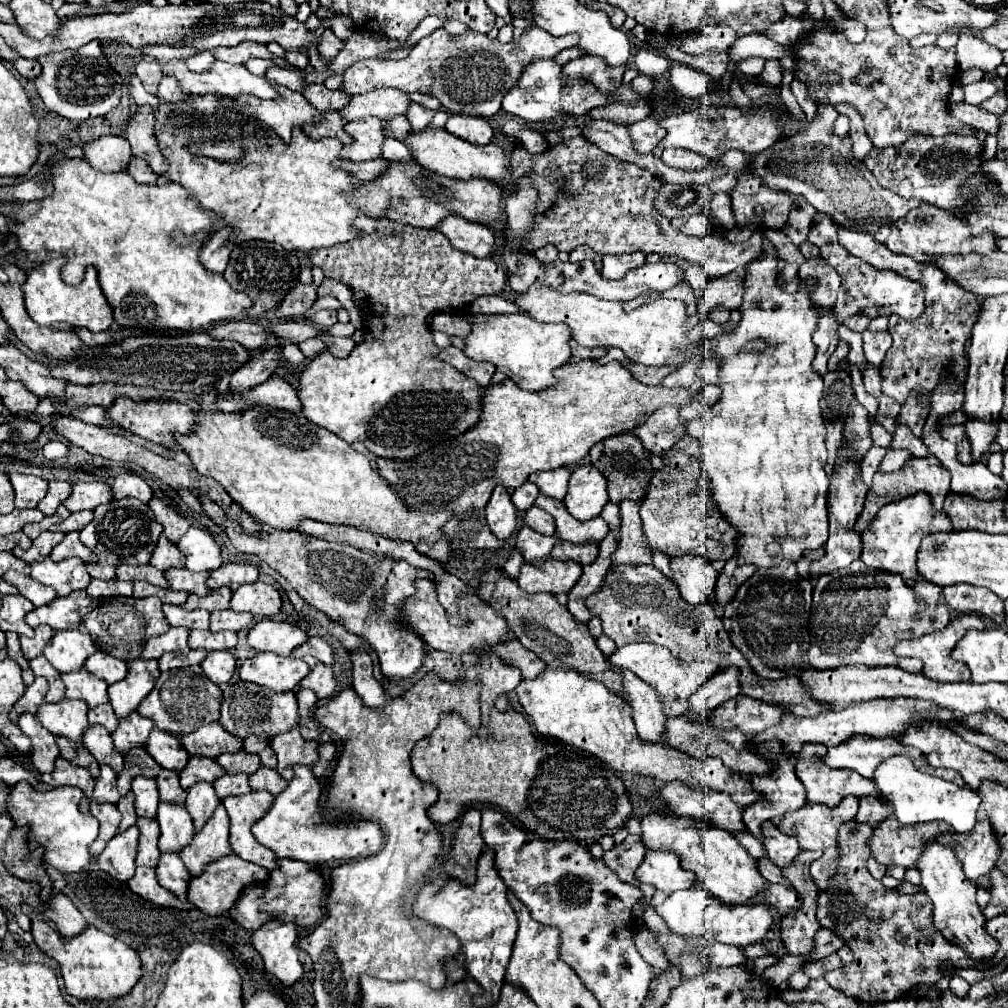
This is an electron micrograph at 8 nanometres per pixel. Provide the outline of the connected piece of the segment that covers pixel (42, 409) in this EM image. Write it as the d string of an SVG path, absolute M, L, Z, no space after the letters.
M40 400L40 404L38 404L38 408L36 408L36 412L34 414L20 414L20 416L26 416L26 418L36 418L36 416L50 416L50 414L54 414L56 412L56 408L50 404L50 400Z

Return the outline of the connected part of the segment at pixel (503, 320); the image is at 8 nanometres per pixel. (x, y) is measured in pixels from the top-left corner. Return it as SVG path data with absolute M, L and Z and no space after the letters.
M502 314L502 316L472 316L472 332L466 338L466 354L474 360L492 362L500 372L514 380L520 388L542 392L558 384L554 370L566 364L572 356L570 340L572 330L566 324L536 322L528 314Z

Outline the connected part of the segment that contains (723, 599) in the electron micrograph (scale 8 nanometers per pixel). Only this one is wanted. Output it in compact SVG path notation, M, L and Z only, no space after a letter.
M730 558L730 562L726 562L726 566L722 568L722 572L718 574L718 582L716 582L716 604L718 606L726 606L728 602L732 602L732 598L736 596L738 588L756 572L756 568L750 566L742 566L738 568L734 564L734 558Z

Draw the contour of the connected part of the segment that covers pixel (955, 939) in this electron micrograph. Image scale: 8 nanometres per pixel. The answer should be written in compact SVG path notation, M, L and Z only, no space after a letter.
M938 842L926 844L926 852L918 862L918 870L922 874L924 890L934 904L934 928L938 928L938 932L942 932L942 936L950 944L962 948L970 960L974 962L992 960L1000 948L1000 942L988 934L986 918L976 902L976 886L974 882L966 880L962 866L958 864L958 860L954 860L954 850L938 846Z

